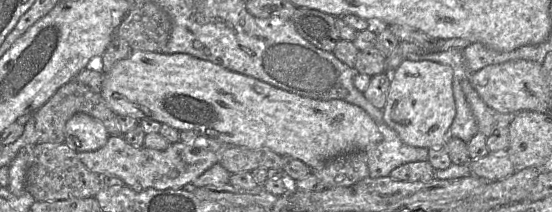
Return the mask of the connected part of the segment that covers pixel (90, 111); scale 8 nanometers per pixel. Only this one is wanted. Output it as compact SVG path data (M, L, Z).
M71 80L61 86L40 108L31 113L31 116L35 122L37 143L63 143L65 140L65 125L67 121L76 113L85 113L100 121L105 126L108 133L112 136L120 134L120 129L116 123L116 114L107 106L101 93L96 93L88 86L76 80Z

